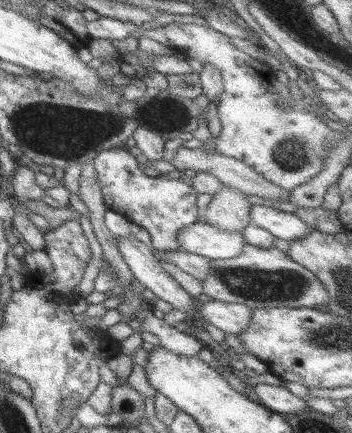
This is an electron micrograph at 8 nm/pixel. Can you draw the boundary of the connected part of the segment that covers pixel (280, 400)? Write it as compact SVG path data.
M259 383L252 385L255 397L261 401L267 409L275 413L304 413L309 410L304 399L293 395L287 388Z

